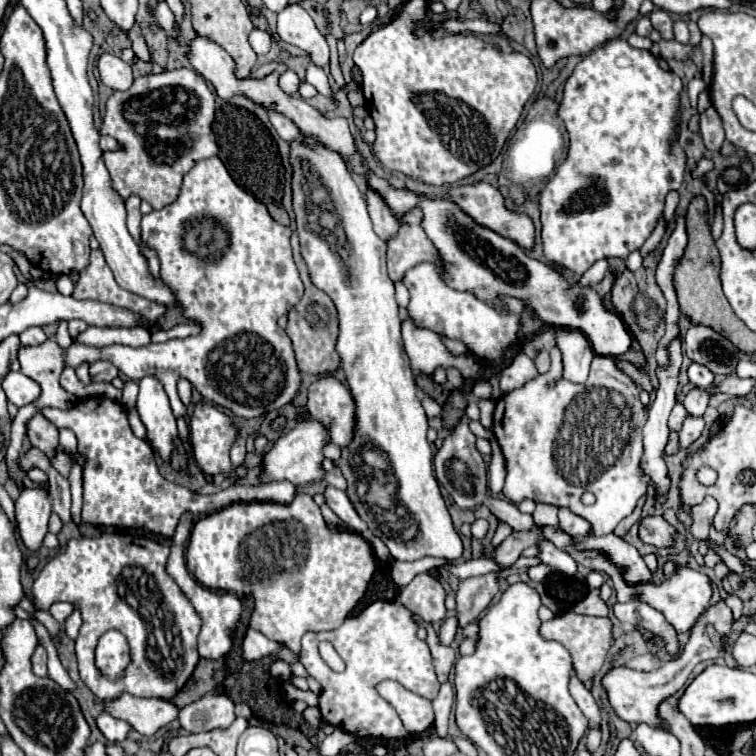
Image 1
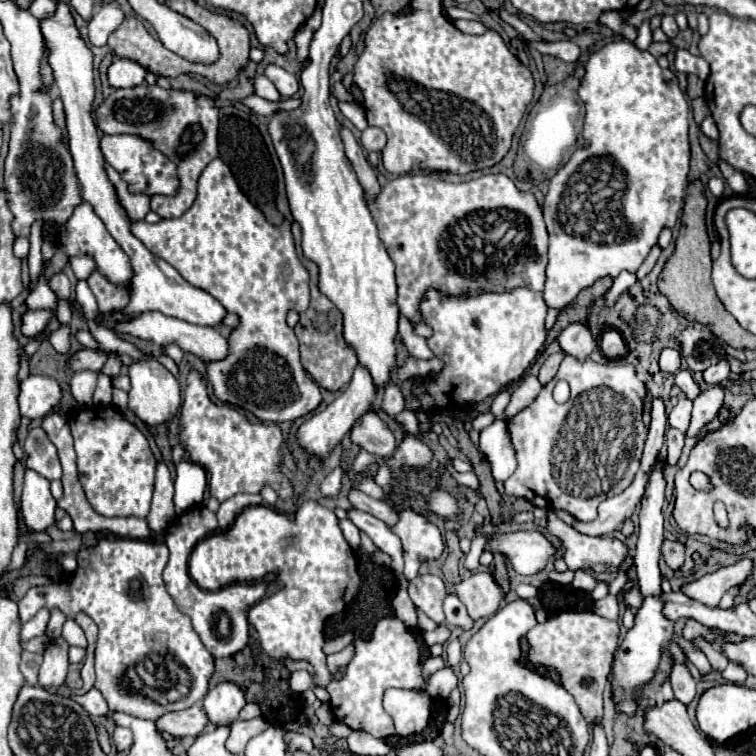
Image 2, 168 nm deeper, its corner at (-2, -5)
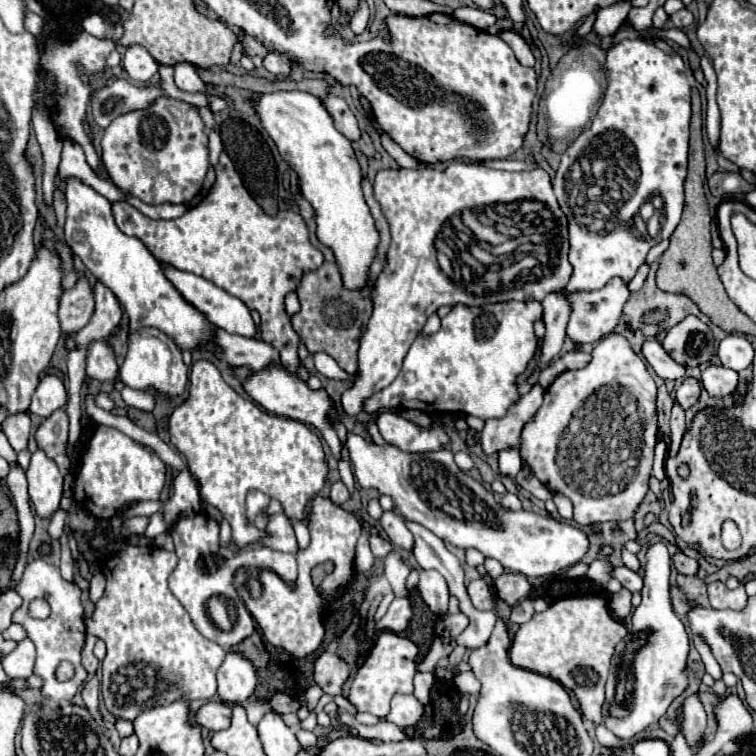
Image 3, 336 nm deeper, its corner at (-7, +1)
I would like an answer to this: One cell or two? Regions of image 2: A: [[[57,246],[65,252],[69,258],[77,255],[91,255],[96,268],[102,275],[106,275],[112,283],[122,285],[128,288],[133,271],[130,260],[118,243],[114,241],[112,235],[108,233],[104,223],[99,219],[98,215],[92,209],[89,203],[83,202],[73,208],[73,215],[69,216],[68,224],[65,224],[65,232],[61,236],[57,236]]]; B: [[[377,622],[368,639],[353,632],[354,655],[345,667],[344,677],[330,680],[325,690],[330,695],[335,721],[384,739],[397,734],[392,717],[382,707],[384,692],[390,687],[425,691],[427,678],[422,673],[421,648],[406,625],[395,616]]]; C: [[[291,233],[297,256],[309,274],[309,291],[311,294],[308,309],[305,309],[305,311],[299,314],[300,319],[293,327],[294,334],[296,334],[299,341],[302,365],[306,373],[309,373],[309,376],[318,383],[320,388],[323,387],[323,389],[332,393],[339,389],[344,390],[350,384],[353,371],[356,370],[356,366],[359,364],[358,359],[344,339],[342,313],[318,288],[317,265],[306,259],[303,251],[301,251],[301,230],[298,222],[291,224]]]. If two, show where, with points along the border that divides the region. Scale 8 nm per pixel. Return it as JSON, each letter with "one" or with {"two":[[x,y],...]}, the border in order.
{"A":"one","B":"one","C":"one"}

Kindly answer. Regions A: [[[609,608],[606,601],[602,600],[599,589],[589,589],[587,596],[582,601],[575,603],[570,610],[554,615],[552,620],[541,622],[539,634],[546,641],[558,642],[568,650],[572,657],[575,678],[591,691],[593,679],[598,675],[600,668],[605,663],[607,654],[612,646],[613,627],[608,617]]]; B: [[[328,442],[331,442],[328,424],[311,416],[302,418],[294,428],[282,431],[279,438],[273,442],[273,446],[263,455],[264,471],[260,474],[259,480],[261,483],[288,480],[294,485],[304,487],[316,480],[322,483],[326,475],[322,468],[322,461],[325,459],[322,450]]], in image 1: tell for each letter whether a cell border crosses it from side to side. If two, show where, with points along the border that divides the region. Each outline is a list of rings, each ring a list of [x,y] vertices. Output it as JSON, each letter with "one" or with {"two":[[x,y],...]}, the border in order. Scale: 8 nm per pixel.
{"A":{"two":[[570,610],[583,614],[607,617]]},"B":"one"}

